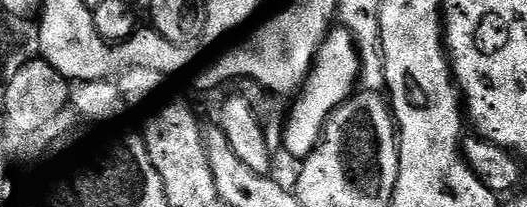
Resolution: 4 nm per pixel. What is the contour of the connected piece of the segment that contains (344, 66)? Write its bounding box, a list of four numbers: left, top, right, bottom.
[285,28,361,160]

